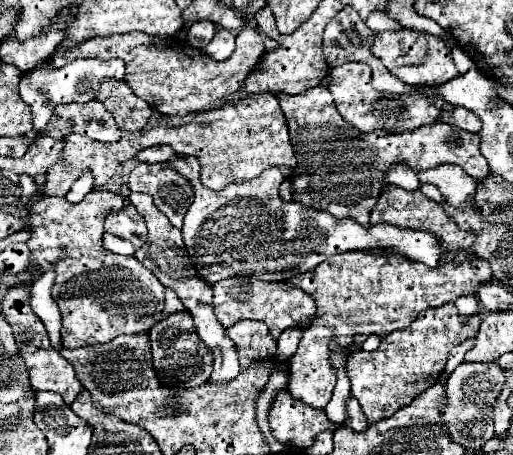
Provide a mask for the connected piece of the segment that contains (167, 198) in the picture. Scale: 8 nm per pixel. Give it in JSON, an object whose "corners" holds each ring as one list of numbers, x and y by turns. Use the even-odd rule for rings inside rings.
{"corners":[[138,163,128,177,128,187,130,191,152,195,154,205,176,229,182,229,182,219,190,207,190,185,172,167]]}

